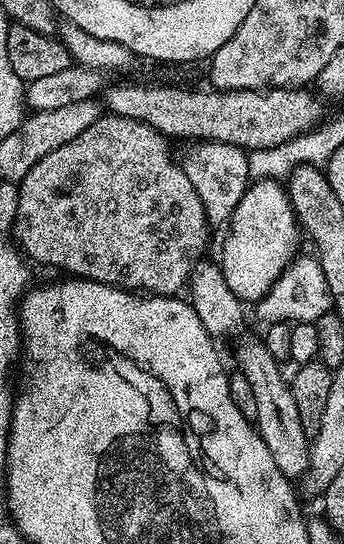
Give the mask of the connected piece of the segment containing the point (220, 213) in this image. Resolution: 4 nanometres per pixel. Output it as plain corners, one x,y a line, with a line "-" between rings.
199,140
188,144
191,145
181,155
181,163
189,182
193,182
201,198
208,225
226,225
252,177
248,153
236,144
219,144
215,140

